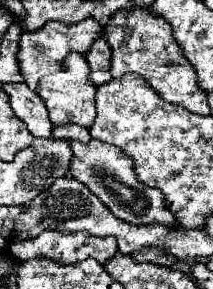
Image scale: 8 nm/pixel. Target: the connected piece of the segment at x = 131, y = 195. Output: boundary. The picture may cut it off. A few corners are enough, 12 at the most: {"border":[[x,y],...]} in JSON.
{"border":[[73,147],[71,175],[131,225],[177,229],[119,147]]}

